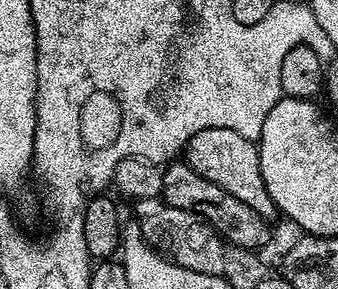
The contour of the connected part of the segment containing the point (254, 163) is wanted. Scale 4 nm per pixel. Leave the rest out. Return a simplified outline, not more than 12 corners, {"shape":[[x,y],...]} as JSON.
{"shape":[[225,128],[198,130],[183,163],[246,202],[277,215],[260,177],[259,147]]}

